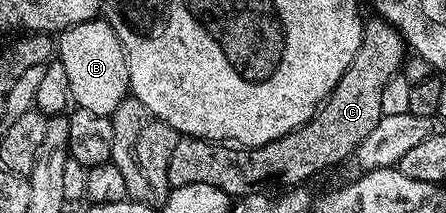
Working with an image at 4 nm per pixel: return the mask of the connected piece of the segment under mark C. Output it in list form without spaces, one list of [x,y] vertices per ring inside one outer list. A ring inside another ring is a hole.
[[[378,16],[364,21],[361,48],[357,48],[355,63],[331,89],[326,102],[315,111],[304,126],[281,136],[264,146],[232,148],[209,138],[180,137],[173,156],[169,156],[169,184],[172,188],[185,184],[213,184],[232,196],[246,196],[262,187],[266,178],[276,178],[287,188],[307,184],[314,174],[349,159],[358,146],[377,127],[383,117],[381,96],[392,77],[403,69],[409,47],[394,26]]]

